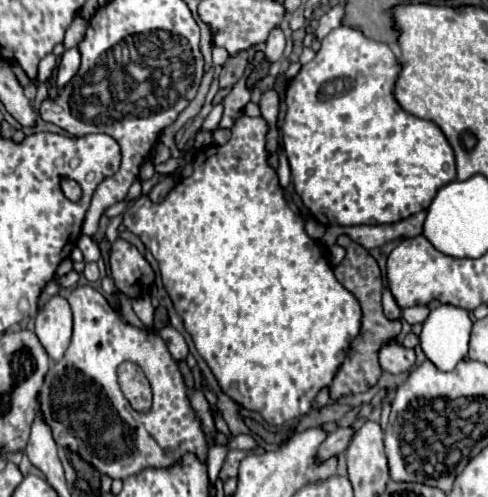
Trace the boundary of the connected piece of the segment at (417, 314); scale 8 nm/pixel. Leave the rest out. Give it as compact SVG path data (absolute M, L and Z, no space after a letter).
M412 306L412 308L404 308L404 310L402 310L402 318L404 318L408 324L422 322L426 316L428 316L428 308L426 308L426 306Z

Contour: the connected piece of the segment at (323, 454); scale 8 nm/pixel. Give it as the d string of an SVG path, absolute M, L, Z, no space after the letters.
M338 428L338 430L334 430L332 434L328 434L328 438L324 440L324 444L320 446L318 458L320 458L320 460L326 460L326 458L330 458L330 456L342 454L342 452L348 448L348 444L350 444L352 434L354 434L352 428Z

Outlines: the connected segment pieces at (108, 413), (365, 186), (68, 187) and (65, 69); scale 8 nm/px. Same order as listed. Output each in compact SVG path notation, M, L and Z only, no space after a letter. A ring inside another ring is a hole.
M76 286L68 294L68 304L74 312L72 342L64 358L48 370L42 386L42 412L44 418L48 420L48 426L52 428L56 444L62 444L72 452L78 452L96 470L108 474L110 478L120 478L120 480L126 480L128 476L136 476L146 468L172 468L182 460L186 452L192 452L200 462L208 462L208 452L212 446L228 444L228 436L222 432L216 432L212 444L208 442L198 412L190 404L190 392L184 384L178 364L172 360L164 340L158 334L154 334L152 330L134 328L132 324L124 322L122 316L114 312L112 306L106 302L106 298L92 286ZM126 360L136 362L144 370L152 386L154 402L150 412L146 414L132 410L132 406L128 404L128 400L122 396L118 388L116 368Z
M338 26L322 40L316 58L304 64L286 88L286 116L280 128L282 146L298 196L324 226L394 224L426 210L438 188L456 178L454 152L442 130L434 122L406 114L394 100L392 88L398 72L400 64L384 42Z
M64 180L62 190L64 190L64 195L73 202L77 202L81 198L81 188L74 180Z
M68 48L68 50L62 54L62 58L60 58L58 78L56 78L58 86L62 88L62 86L78 72L78 68L80 68L80 52L78 52L78 48Z

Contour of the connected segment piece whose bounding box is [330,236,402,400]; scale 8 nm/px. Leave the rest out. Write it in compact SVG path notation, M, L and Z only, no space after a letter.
M342 236L338 242L346 248L346 258L344 258L344 262L340 262L336 266L336 278L346 290L350 290L358 298L358 302L362 306L362 328L360 328L360 334L356 336L356 340L352 342L344 364L340 366L338 374L334 376L334 382L330 384L332 400L370 390L372 384L376 384L384 372L378 362L378 354L380 354L382 346L390 344L402 330L400 320L390 320L382 312L382 274L380 274L376 260L368 254L366 248L352 242L348 236Z

